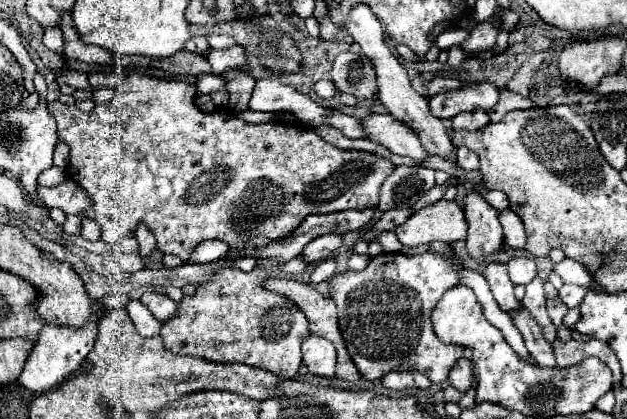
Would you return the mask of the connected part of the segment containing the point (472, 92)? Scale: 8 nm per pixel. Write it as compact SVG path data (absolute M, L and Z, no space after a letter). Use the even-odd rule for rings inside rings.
M477 83L473 87L463 87L455 91L447 91L441 95L433 95L429 99L431 115L439 119L451 119L461 111L475 111L479 107L491 109L499 99L499 89L493 83Z

